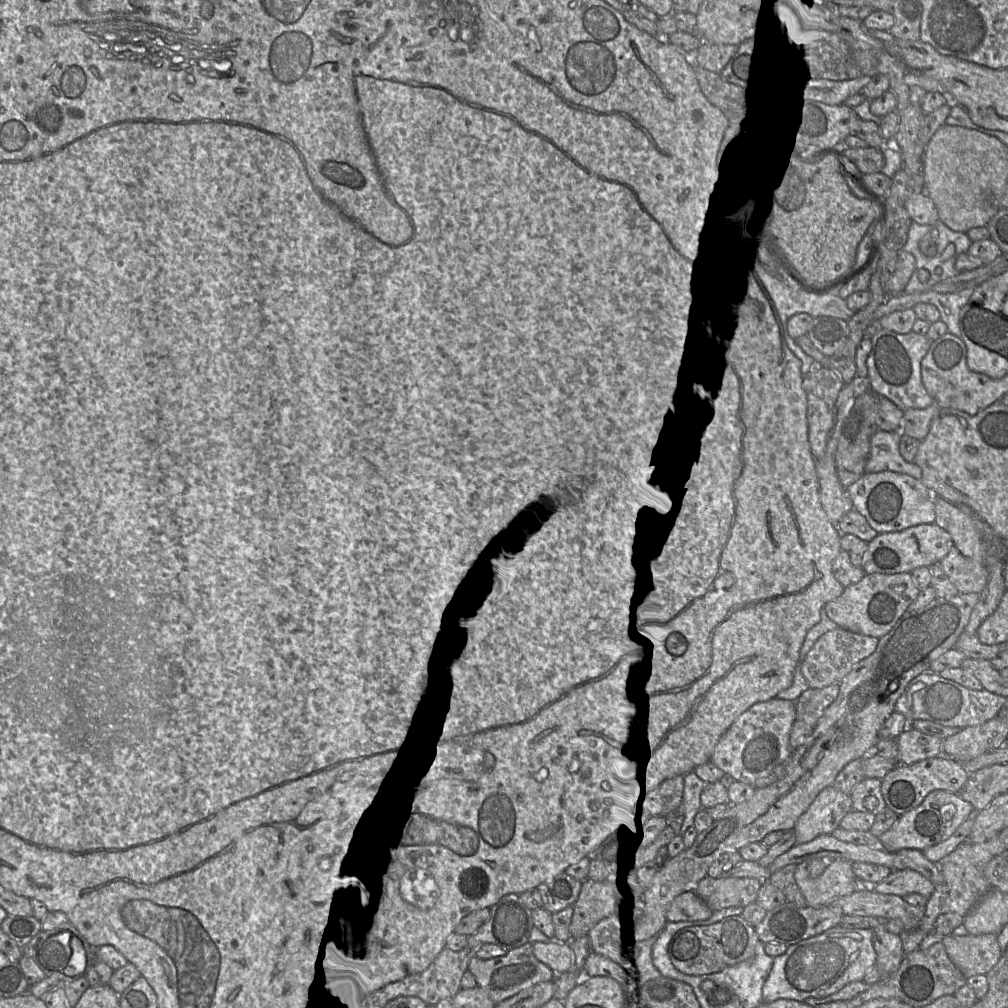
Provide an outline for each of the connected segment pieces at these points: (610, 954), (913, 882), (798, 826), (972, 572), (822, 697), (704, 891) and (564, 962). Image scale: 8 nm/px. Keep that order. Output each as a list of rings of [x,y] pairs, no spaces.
[[[608,914],[589,931],[587,937],[593,952],[637,978],[641,968],[636,956],[625,953],[620,946],[625,931],[613,916]]]
[[[905,867],[892,870],[891,873],[873,890],[881,894],[893,894],[904,897],[910,893],[918,893],[929,898],[935,889],[934,884],[919,872]]]
[[[834,785],[824,788],[810,807],[799,817],[794,826],[796,844],[807,843],[823,834],[832,834],[840,826],[843,817],[852,810],[852,798]]]
[[[935,496],[935,523],[946,530],[952,537],[953,546],[941,560],[943,571],[955,585],[959,593],[979,594],[988,581],[988,571],[985,566],[985,545],[982,543],[975,526],[974,518],[960,506],[955,505],[940,496]]]
[[[831,684],[824,688],[808,688],[795,701],[796,720],[805,722],[811,727],[823,715],[839,694],[839,684]]]
[[[706,875],[697,884],[695,892],[712,910],[729,907],[745,907],[750,903],[756,902],[761,883],[762,882],[756,878],[739,878],[730,876],[713,878]]]
[[[552,940],[548,943],[535,942],[532,946],[536,958],[549,966],[554,973],[575,970],[575,955],[569,943]]]

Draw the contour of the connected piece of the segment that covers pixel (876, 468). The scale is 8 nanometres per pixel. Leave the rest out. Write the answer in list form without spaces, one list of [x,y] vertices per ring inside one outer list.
[[[877,430],[870,440],[870,452],[865,464],[865,472],[894,471],[921,480],[921,468],[914,462],[907,462],[900,454],[901,431]]]

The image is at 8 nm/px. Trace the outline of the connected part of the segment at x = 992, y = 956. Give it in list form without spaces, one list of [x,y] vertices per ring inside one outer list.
[[[954,935],[944,937],[943,944],[953,964],[968,979],[986,975],[1001,958],[997,935]]]

